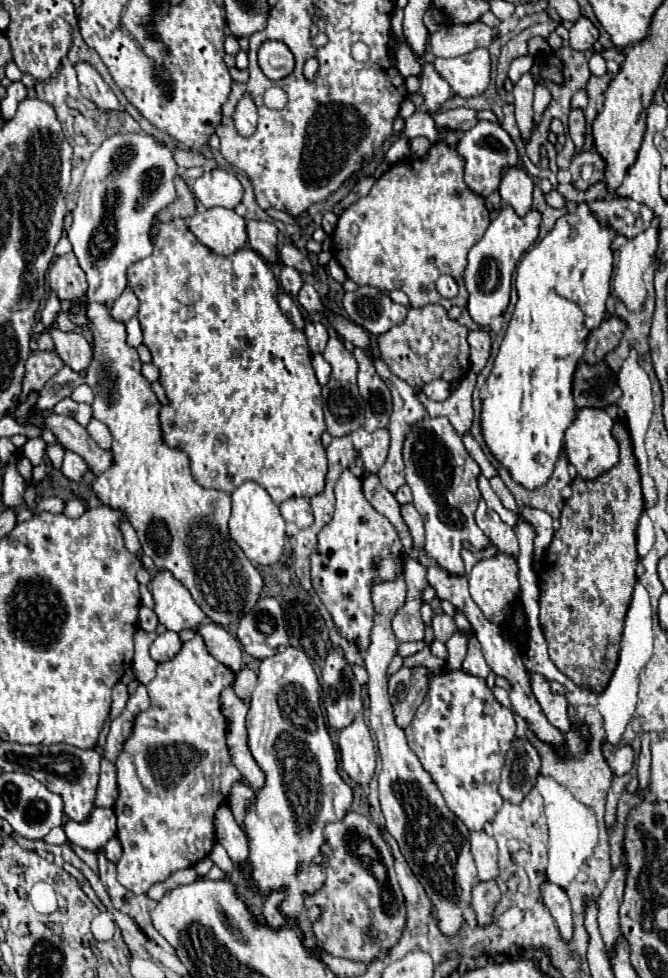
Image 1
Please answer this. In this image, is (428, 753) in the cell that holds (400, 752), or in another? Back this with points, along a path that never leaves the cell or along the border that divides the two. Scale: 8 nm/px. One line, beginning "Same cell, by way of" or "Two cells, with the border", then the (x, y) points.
Two cells, with the border (404, 729), (409, 748), (415, 752), (423, 768), (433, 778), (433, 782), (441, 791), (449, 810), (459, 820), (462, 820), (464, 825)

